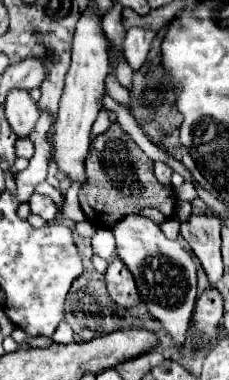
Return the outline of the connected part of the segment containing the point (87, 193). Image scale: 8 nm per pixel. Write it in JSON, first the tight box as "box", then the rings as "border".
{"box":[80,122,176,228],"border":[[[110,122],[108,130],[96,136],[86,156],[86,182],[80,190],[80,206],[90,222],[98,228],[108,228],[124,214],[140,212],[140,208],[152,206],[170,216],[176,204],[174,190],[162,186],[152,168],[154,162],[138,148],[138,144],[120,128],[118,122]]]}

